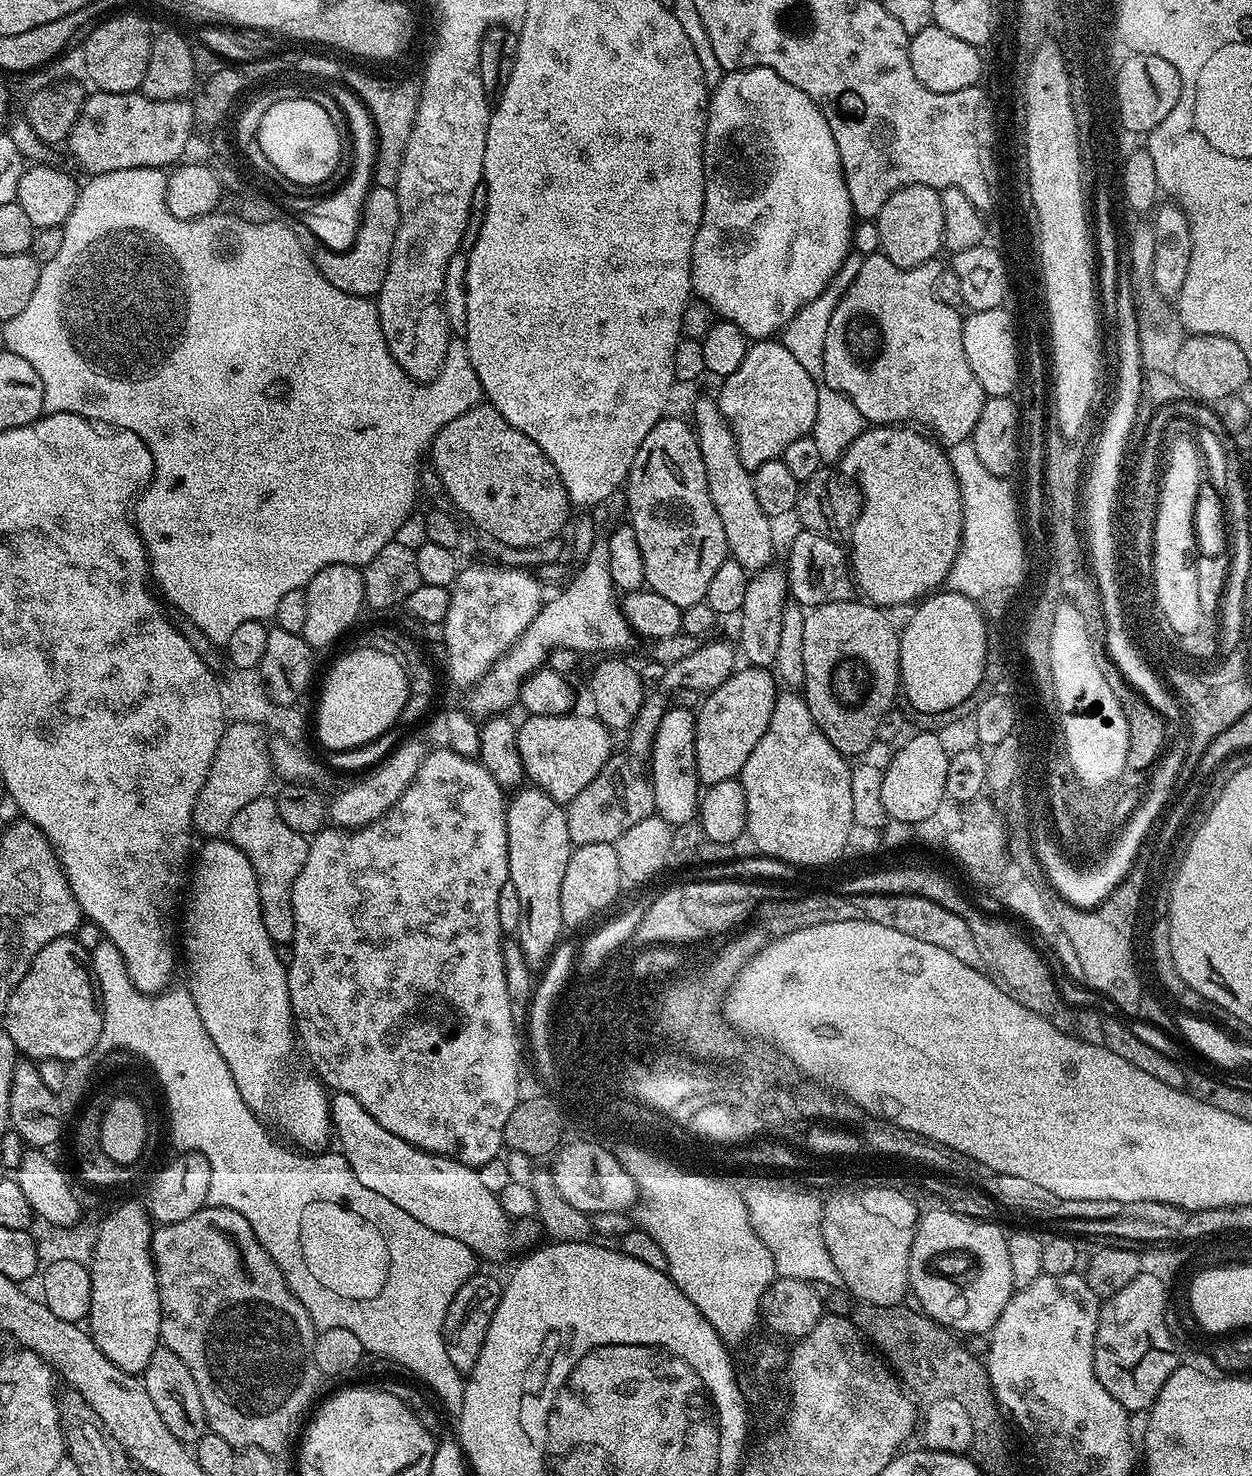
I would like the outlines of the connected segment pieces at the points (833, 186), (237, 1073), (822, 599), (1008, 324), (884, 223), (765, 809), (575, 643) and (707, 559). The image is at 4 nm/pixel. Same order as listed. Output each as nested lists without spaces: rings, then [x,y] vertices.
[[[743,68],[737,72],[725,72],[711,89],[708,98],[708,125],[704,131],[704,205],[702,222],[698,226],[692,251],[693,293],[706,301],[716,311],[719,319],[734,322],[749,341],[775,337],[791,322],[794,314],[798,314],[803,304],[809,304],[811,300],[818,298],[818,294],[822,294],[822,290],[826,290],[826,286],[832,283],[834,274],[850,255],[851,248],[848,247],[852,244],[852,220],[854,221],[854,213],[838,146],[834,142],[830,122],[826,122],[822,110],[818,110],[810,94],[798,90],[798,86],[790,86],[786,78],[769,68]]]
[[[208,838],[203,843],[200,857],[197,860],[195,857],[182,904],[182,960],[188,963],[186,987],[198,1010],[198,1018],[202,1018],[202,1026],[206,1026],[206,1034],[210,1034],[214,1046],[218,1046],[218,1054],[222,1054],[226,1066],[230,1066],[230,1074],[246,1106],[250,1106],[254,1115],[285,1132],[297,1149],[308,1154],[319,1153],[329,1147],[328,1136],[330,1140],[334,1128],[328,1109],[330,1092],[319,1076],[308,1070],[295,1072],[288,1061],[288,1055],[298,1048],[288,993],[288,969],[276,953],[279,952],[277,945],[272,943],[270,934],[266,934],[254,868],[246,854],[227,838]]]
[[[797,531],[788,548],[788,591],[795,603],[811,610],[829,604],[851,600],[854,596],[854,581],[849,557],[823,532]]]
[[[1004,306],[994,310],[969,311],[967,315],[963,317],[962,338],[966,362],[970,362],[974,378],[978,378],[985,397],[1012,396],[1020,380],[1020,372],[1022,376],[1022,356],[1019,351],[1016,353],[1018,335],[1015,321],[1010,318]]]
[[[915,184],[900,188],[890,198],[886,206],[874,217],[878,230],[880,249],[894,266],[917,268],[927,260],[937,259],[944,248],[944,227],[942,226],[942,198],[937,189]]]
[[[784,690],[774,702],[774,714],[770,714],[770,726],[766,734],[750,750],[739,781],[746,790],[746,835],[754,838],[757,853],[781,860],[784,864],[797,864],[800,868],[820,868],[832,864],[848,847],[848,835],[853,822],[850,810],[850,774],[852,768],[846,757],[818,730],[803,695],[796,690]]]
[[[598,538],[590,550],[588,556],[583,557],[580,569],[557,591],[556,597],[545,599],[540,605],[540,613],[526,626],[526,630],[521,636],[508,647],[507,652],[503,652],[492,663],[492,669],[487,672],[475,686],[467,689],[468,704],[467,711],[476,718],[487,718],[490,716],[499,716],[507,713],[508,708],[517,707],[520,699],[520,685],[530,675],[531,672],[537,672],[545,667],[549,652],[554,648],[569,648],[578,654],[584,652],[604,652],[600,654],[620,654],[623,648],[628,648],[634,639],[634,631],[628,620],[624,617],[624,610],[621,601],[618,599],[618,590],[612,584],[610,578],[610,550],[608,549],[607,539]]]
[[[665,415],[654,430],[646,434],[642,446],[638,446],[638,454],[634,454],[626,481],[626,516],[638,537],[638,550],[642,550],[645,585],[662,594],[662,598],[674,602],[674,606],[686,609],[704,603],[704,595],[714,573],[724,560],[729,559],[730,553],[726,530],[722,530],[722,518],[718,518],[718,510],[714,510],[714,502],[710,498],[706,466],[702,462],[702,450],[693,425],[687,419],[679,420],[672,415]]]

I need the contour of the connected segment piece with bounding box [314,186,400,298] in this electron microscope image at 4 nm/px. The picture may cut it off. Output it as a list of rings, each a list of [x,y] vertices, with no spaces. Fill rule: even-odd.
[[[369,187],[354,242],[345,252],[331,252],[323,246],[317,247],[317,252],[314,252],[316,268],[322,278],[330,282],[330,286],[338,286],[338,290],[346,294],[375,297],[382,282],[386,282],[386,270],[390,266],[390,254],[394,250],[394,238],[398,234],[399,225],[400,207],[395,188]]]

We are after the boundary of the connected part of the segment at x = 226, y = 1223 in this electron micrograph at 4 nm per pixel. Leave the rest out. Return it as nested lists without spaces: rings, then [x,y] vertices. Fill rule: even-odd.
[[[206,1206],[198,1210],[198,1214],[190,1214],[183,1222],[159,1225],[152,1234],[152,1263],[156,1266],[156,1281],[158,1282],[158,1298],[160,1299],[160,1339],[163,1347],[174,1350],[182,1362],[186,1362],[186,1370],[194,1374],[194,1382],[198,1385],[198,1394],[202,1394],[202,1406],[206,1410],[208,1427],[211,1432],[226,1438],[239,1450],[242,1448],[261,1448],[273,1454],[279,1454],[288,1444],[300,1415],[308,1408],[312,1395],[316,1392],[316,1383],[322,1380],[320,1371],[314,1362],[314,1342],[318,1331],[310,1314],[306,1314],[306,1306],[298,1302],[298,1298],[286,1286],[286,1278],[282,1278],[282,1270],[266,1254],[266,1250],[254,1238],[254,1230],[250,1230],[250,1222],[238,1214],[238,1210],[229,1208],[214,1208]]]

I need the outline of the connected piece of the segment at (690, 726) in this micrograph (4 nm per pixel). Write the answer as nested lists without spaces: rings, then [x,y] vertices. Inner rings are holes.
[[[672,706],[665,711],[662,722],[658,722],[651,760],[650,779],[656,803],[655,815],[673,826],[696,820],[702,785],[696,769],[696,712],[693,709]]]

